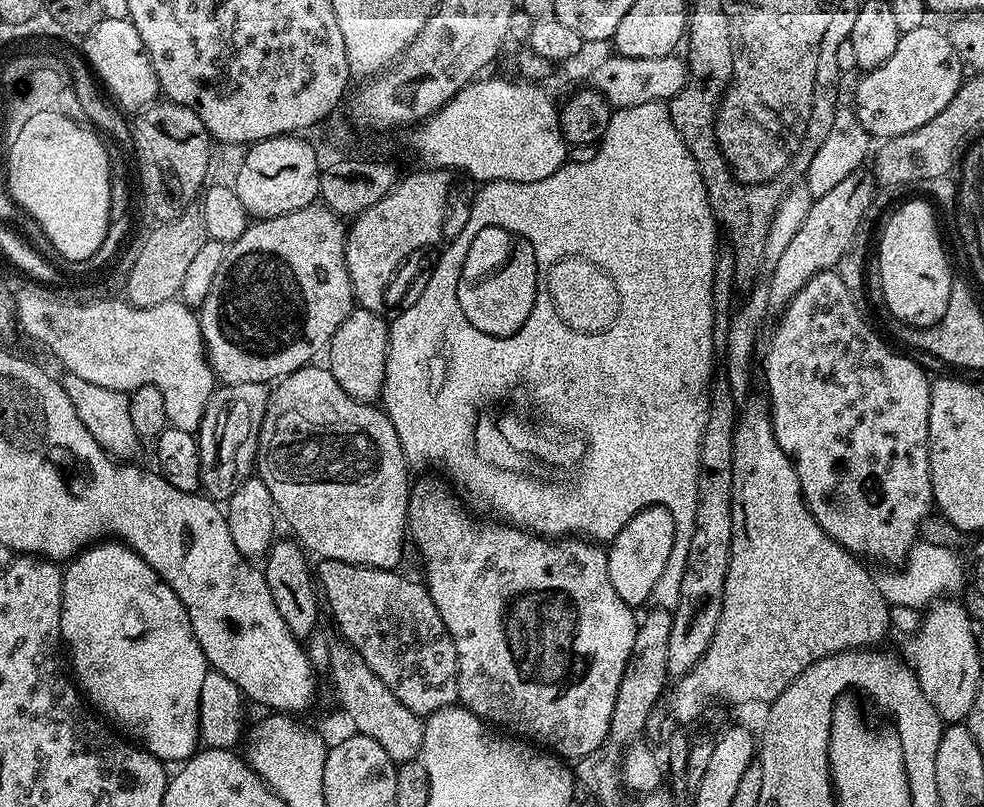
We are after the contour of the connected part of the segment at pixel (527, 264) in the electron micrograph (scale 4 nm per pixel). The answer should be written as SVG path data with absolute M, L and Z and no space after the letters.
M520 244L520 246L516 246L512 264L508 266L508 270L502 276L498 276L496 280L492 280L490 284L484 284L480 288L468 288L468 284L462 286L460 302L466 312L466 314L462 314L462 318L470 326L470 330L476 334L482 334L488 338L504 338L504 336L516 332L524 324L524 320L530 312L532 294L534 294L534 258L532 258L530 246Z

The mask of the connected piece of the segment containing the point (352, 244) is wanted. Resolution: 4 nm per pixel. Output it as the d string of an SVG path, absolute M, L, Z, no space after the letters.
M451 168L419 169L408 177L397 179L396 184L370 210L351 221L344 242L346 270L350 274L353 301L371 312L383 313L388 300L388 287L396 267L419 248L428 248L440 240L444 232L444 219L448 216L448 203L456 188L457 173Z

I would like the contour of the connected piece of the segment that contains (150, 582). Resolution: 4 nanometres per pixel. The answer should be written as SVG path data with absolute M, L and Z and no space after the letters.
M97 542L85 548L83 552L76 553L67 567L63 569L63 574L64 585L62 586L60 639L63 647L66 649L67 655L68 652L72 655L72 664L70 660L70 672L74 677L75 683L78 685L79 691L86 697L87 703L91 705L109 725L119 729L129 741L135 742L139 747L143 748L144 751L152 756L156 756L160 760L165 762L171 762L171 760L183 762L196 755L198 745L201 743L200 695L202 694L202 682L206 682L210 665L207 658L202 654L202 646L198 646L198 638L190 626L188 612L182 606L178 594L174 594L174 590L170 590L170 586L166 586L166 582L162 582L162 578L134 549L129 548L127 544L121 544L119 542Z

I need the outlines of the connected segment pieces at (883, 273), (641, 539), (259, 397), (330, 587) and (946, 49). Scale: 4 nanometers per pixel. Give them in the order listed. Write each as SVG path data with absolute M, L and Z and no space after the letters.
M908 200L884 224L884 233L880 236L880 292L884 295L884 304L897 316L904 326L928 328L937 324L946 314L950 302L950 290L954 273L948 265L948 256L944 253L944 244L940 241L940 228L936 225L936 212L924 200Z
M652 504L644 508L638 514L634 514L634 518L630 518L630 522L622 526L622 530L618 530L616 537L607 545L606 551L610 582L614 590L618 590L618 598L622 598L622 602L639 606L644 603L647 605L651 601L654 582L658 582L658 577L662 575L662 569L666 567L666 558L670 558L670 546L674 546L674 518L670 510L666 510L662 504Z
M267 383L225 384L217 387L200 420L200 488L211 499L227 502L238 486L253 475L264 411L270 388Z
M320 560L317 565L314 576L327 615L332 615L340 631L337 633L362 654L362 662L386 682L390 694L421 718L453 707L458 700L456 651L427 587L419 579L407 580L390 568L367 568L337 560Z
M933 26L901 35L898 50L874 70L863 73L856 88L854 109L872 138L901 136L926 126L954 98L966 76L966 68L947 35Z

